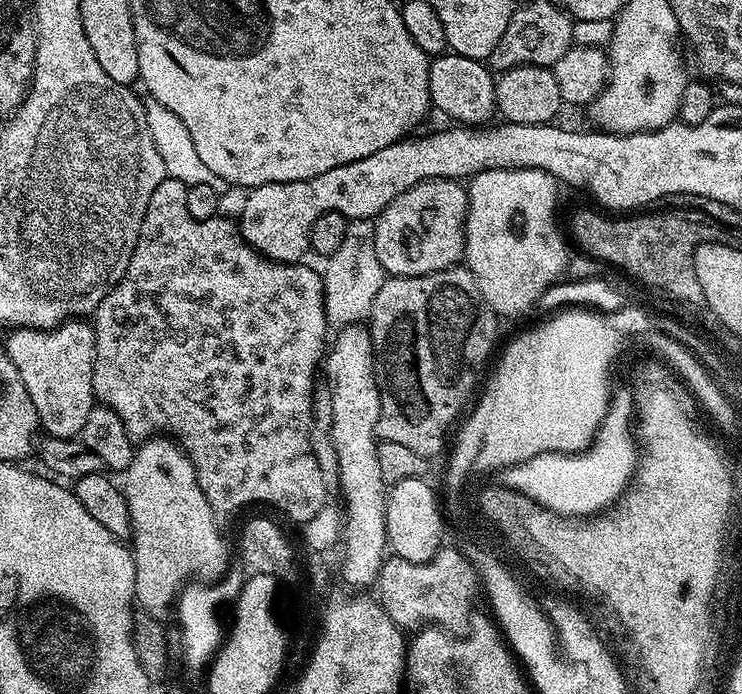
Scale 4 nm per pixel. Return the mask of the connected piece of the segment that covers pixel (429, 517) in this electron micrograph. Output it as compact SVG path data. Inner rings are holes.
M415 476L406 482L391 485L384 521L388 535L387 547L395 555L406 558L406 562L433 560L442 547L446 520L442 515L442 504L436 501L436 492L427 484L427 479Z

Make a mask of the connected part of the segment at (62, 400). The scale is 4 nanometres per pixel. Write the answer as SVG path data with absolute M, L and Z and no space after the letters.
M77 318L59 324L56 328L18 328L7 335L8 341L3 341L2 347L8 351L10 362L14 362L30 394L30 402L34 402L40 428L54 438L77 439L94 407L94 330L91 323L87 319Z

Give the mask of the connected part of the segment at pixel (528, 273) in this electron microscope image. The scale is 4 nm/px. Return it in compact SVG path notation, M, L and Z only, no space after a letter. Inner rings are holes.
M525 168L479 172L471 177L467 185L468 216L464 220L463 259L476 280L482 298L497 317L520 316L523 312L532 312L543 292L565 275L570 249L564 245L560 228L556 225L556 188L558 182L550 173Z

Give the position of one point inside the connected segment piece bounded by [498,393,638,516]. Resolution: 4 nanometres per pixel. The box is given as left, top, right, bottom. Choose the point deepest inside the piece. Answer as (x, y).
(581, 483)

